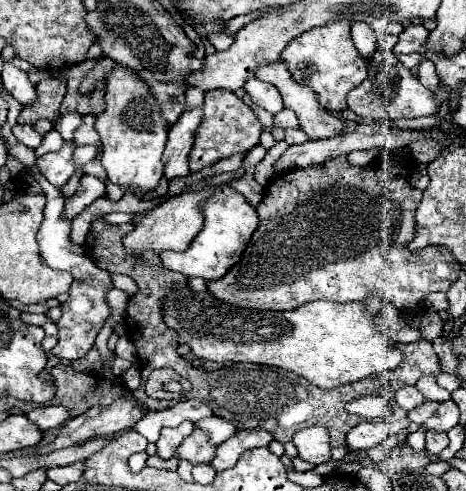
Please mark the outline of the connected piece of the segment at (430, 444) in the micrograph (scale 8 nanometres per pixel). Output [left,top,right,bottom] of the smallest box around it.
[425,431,449,455]

